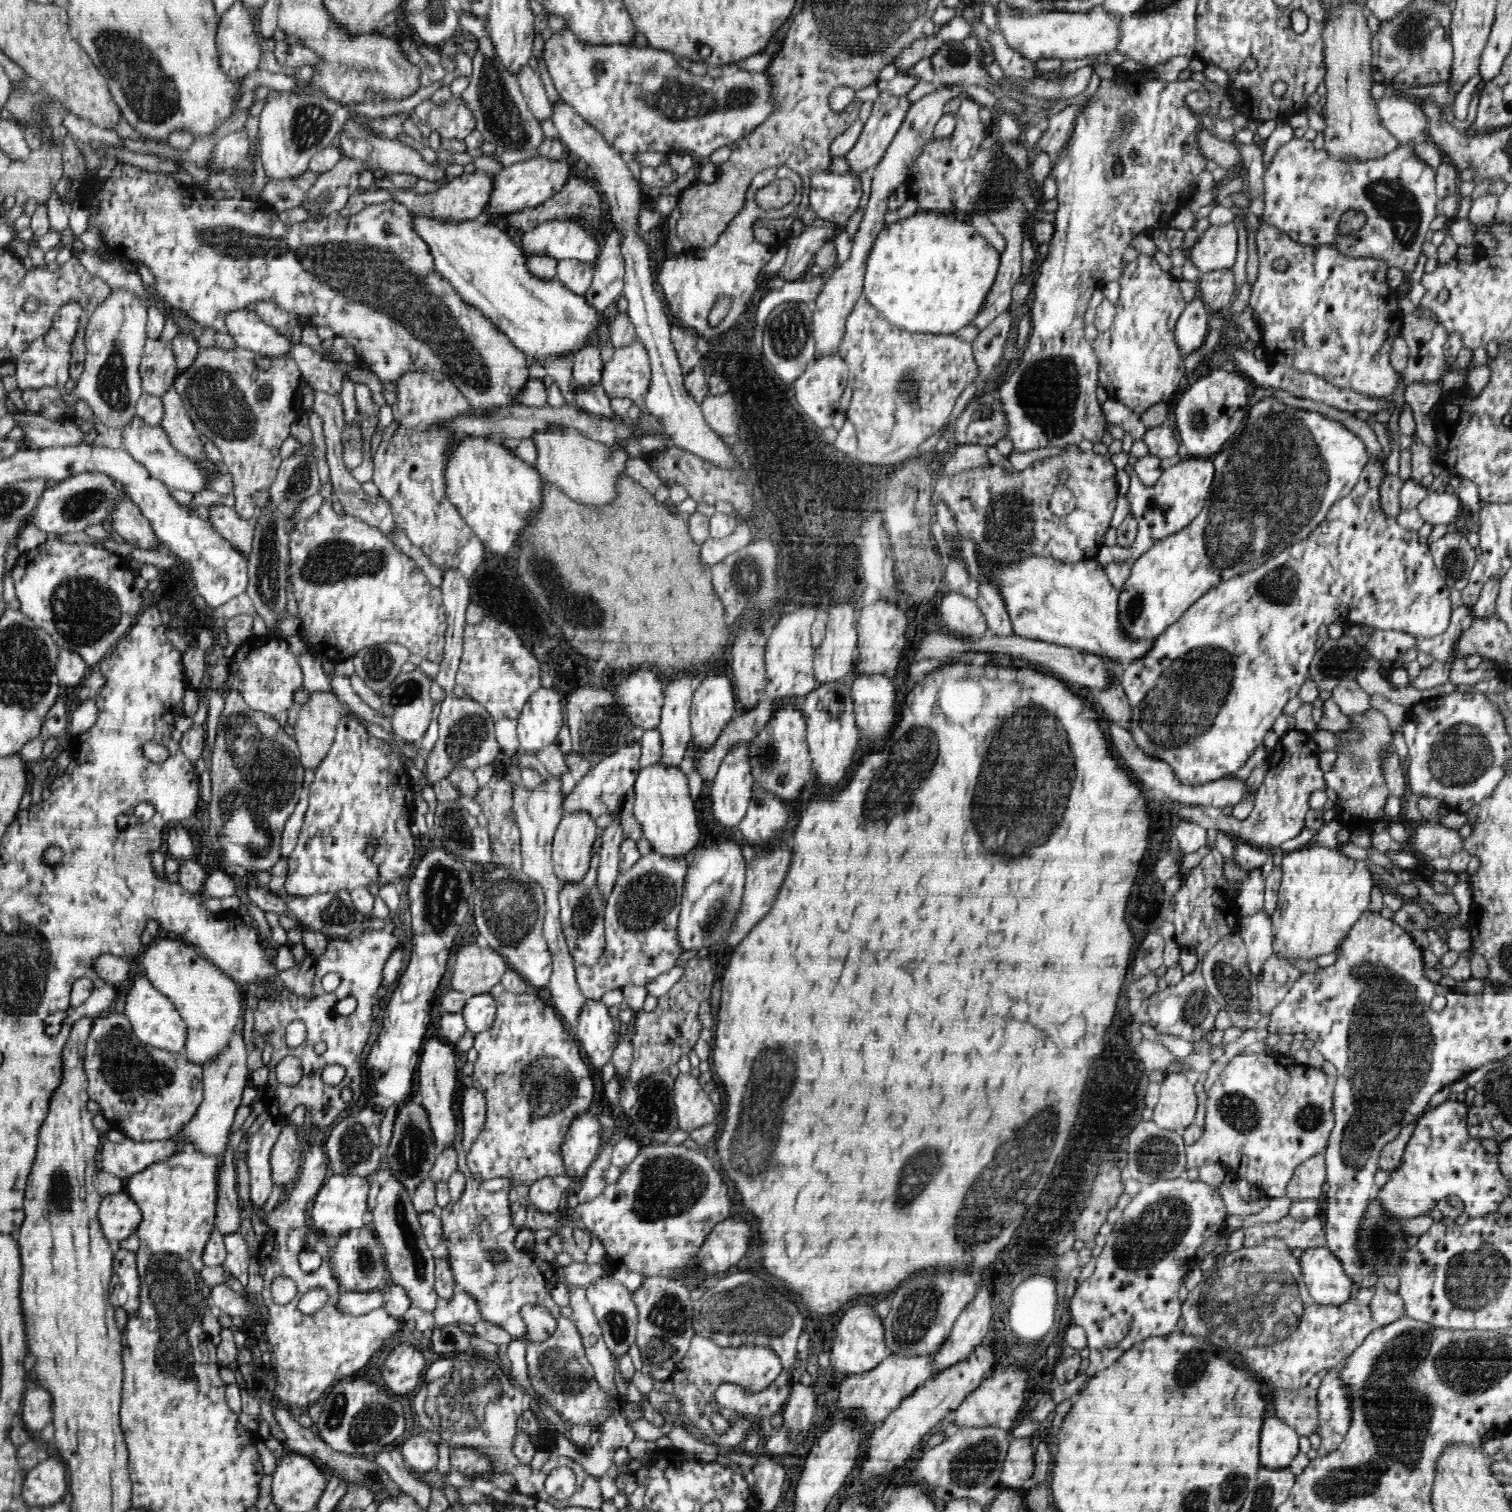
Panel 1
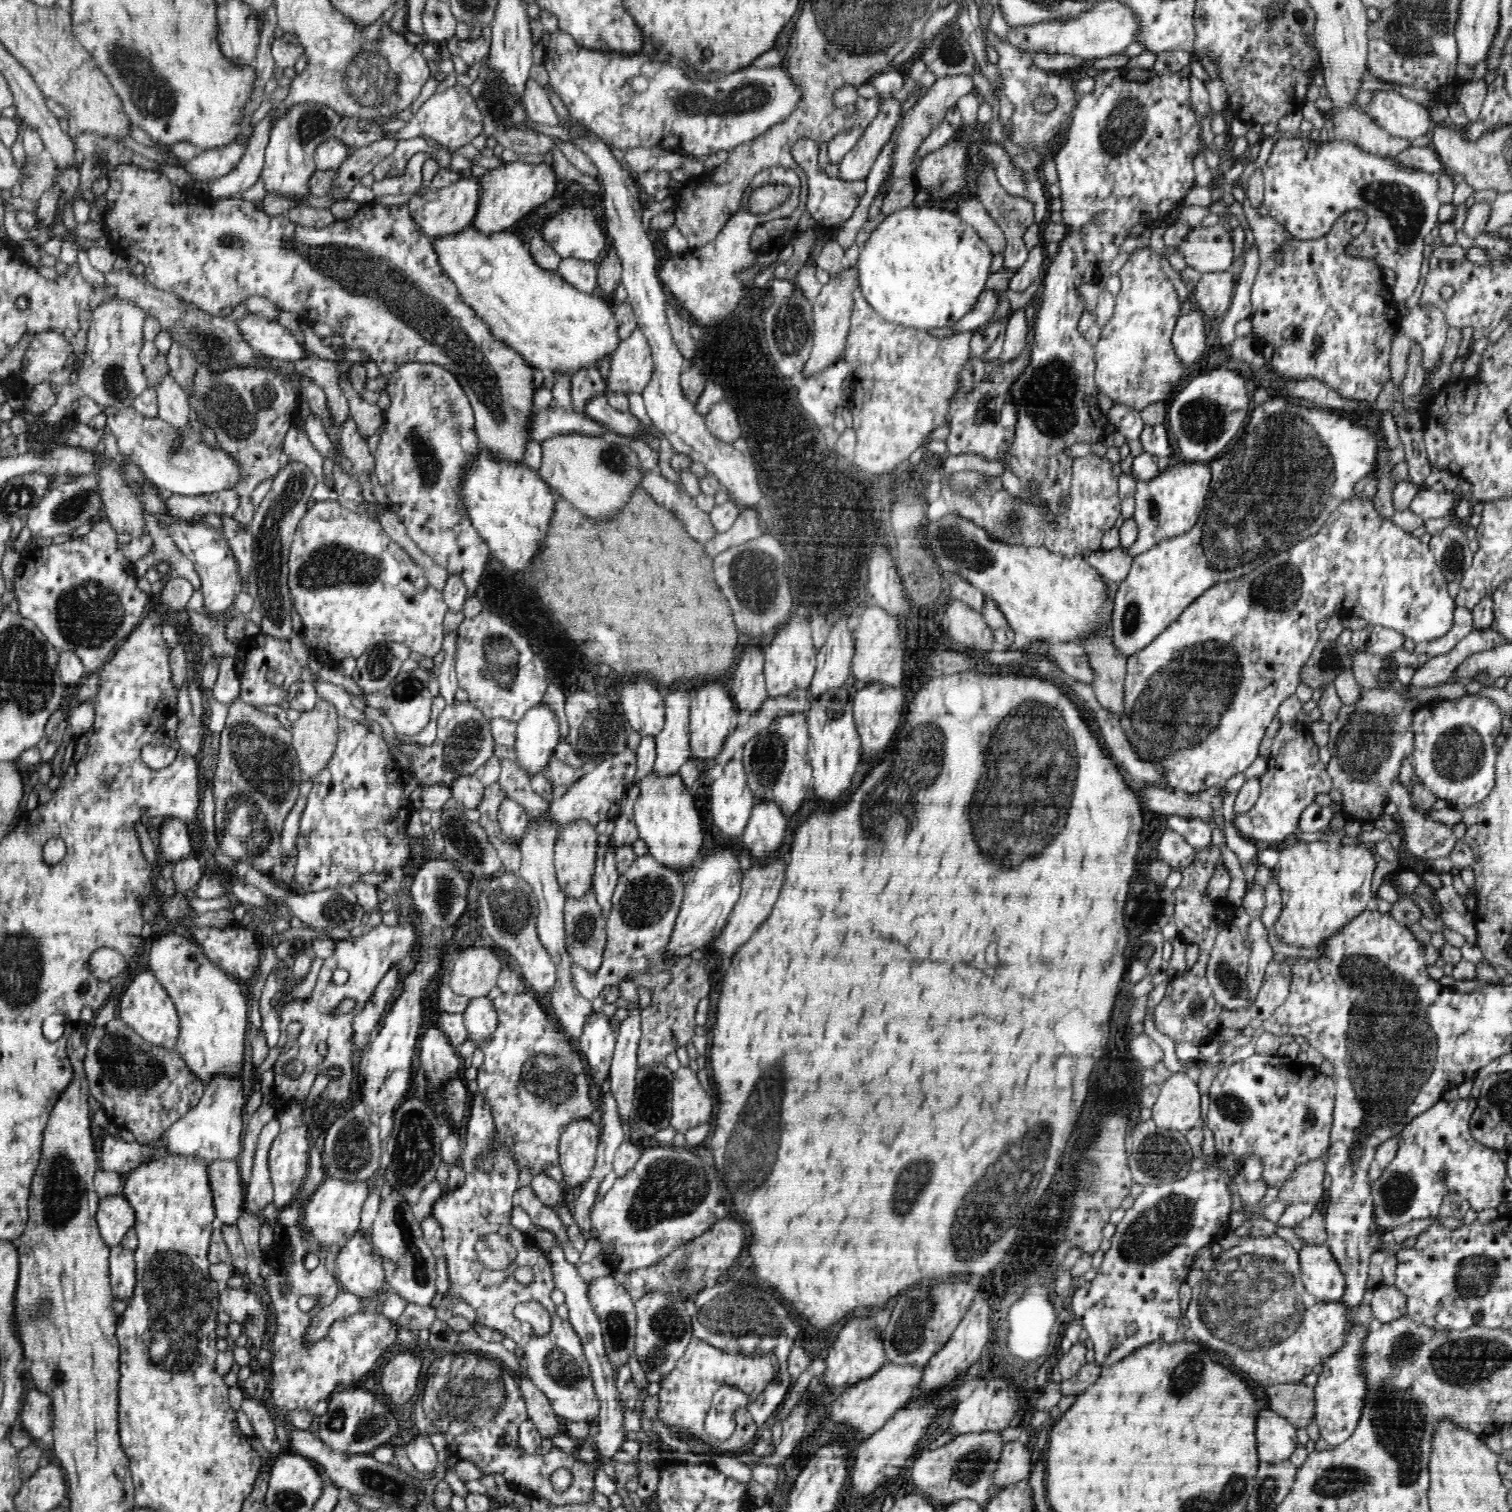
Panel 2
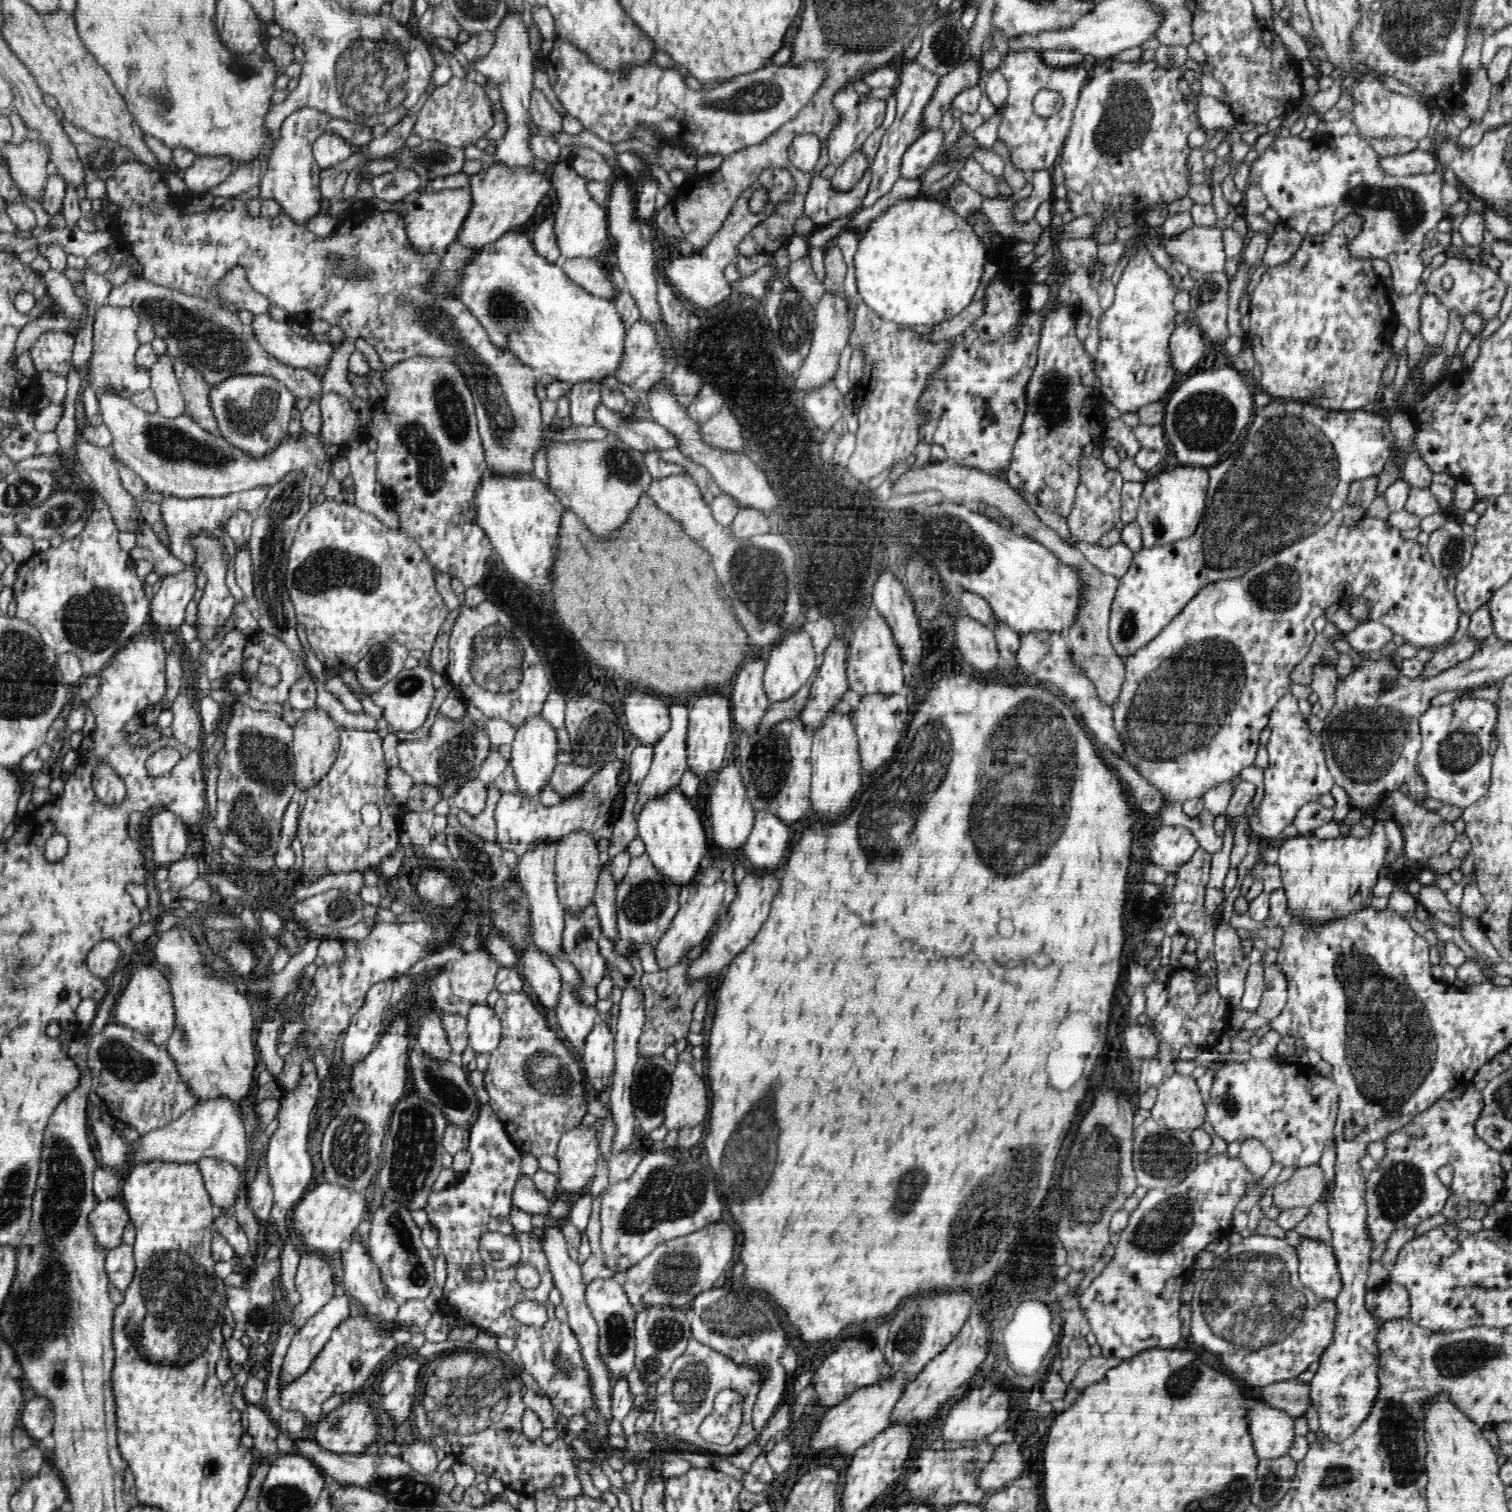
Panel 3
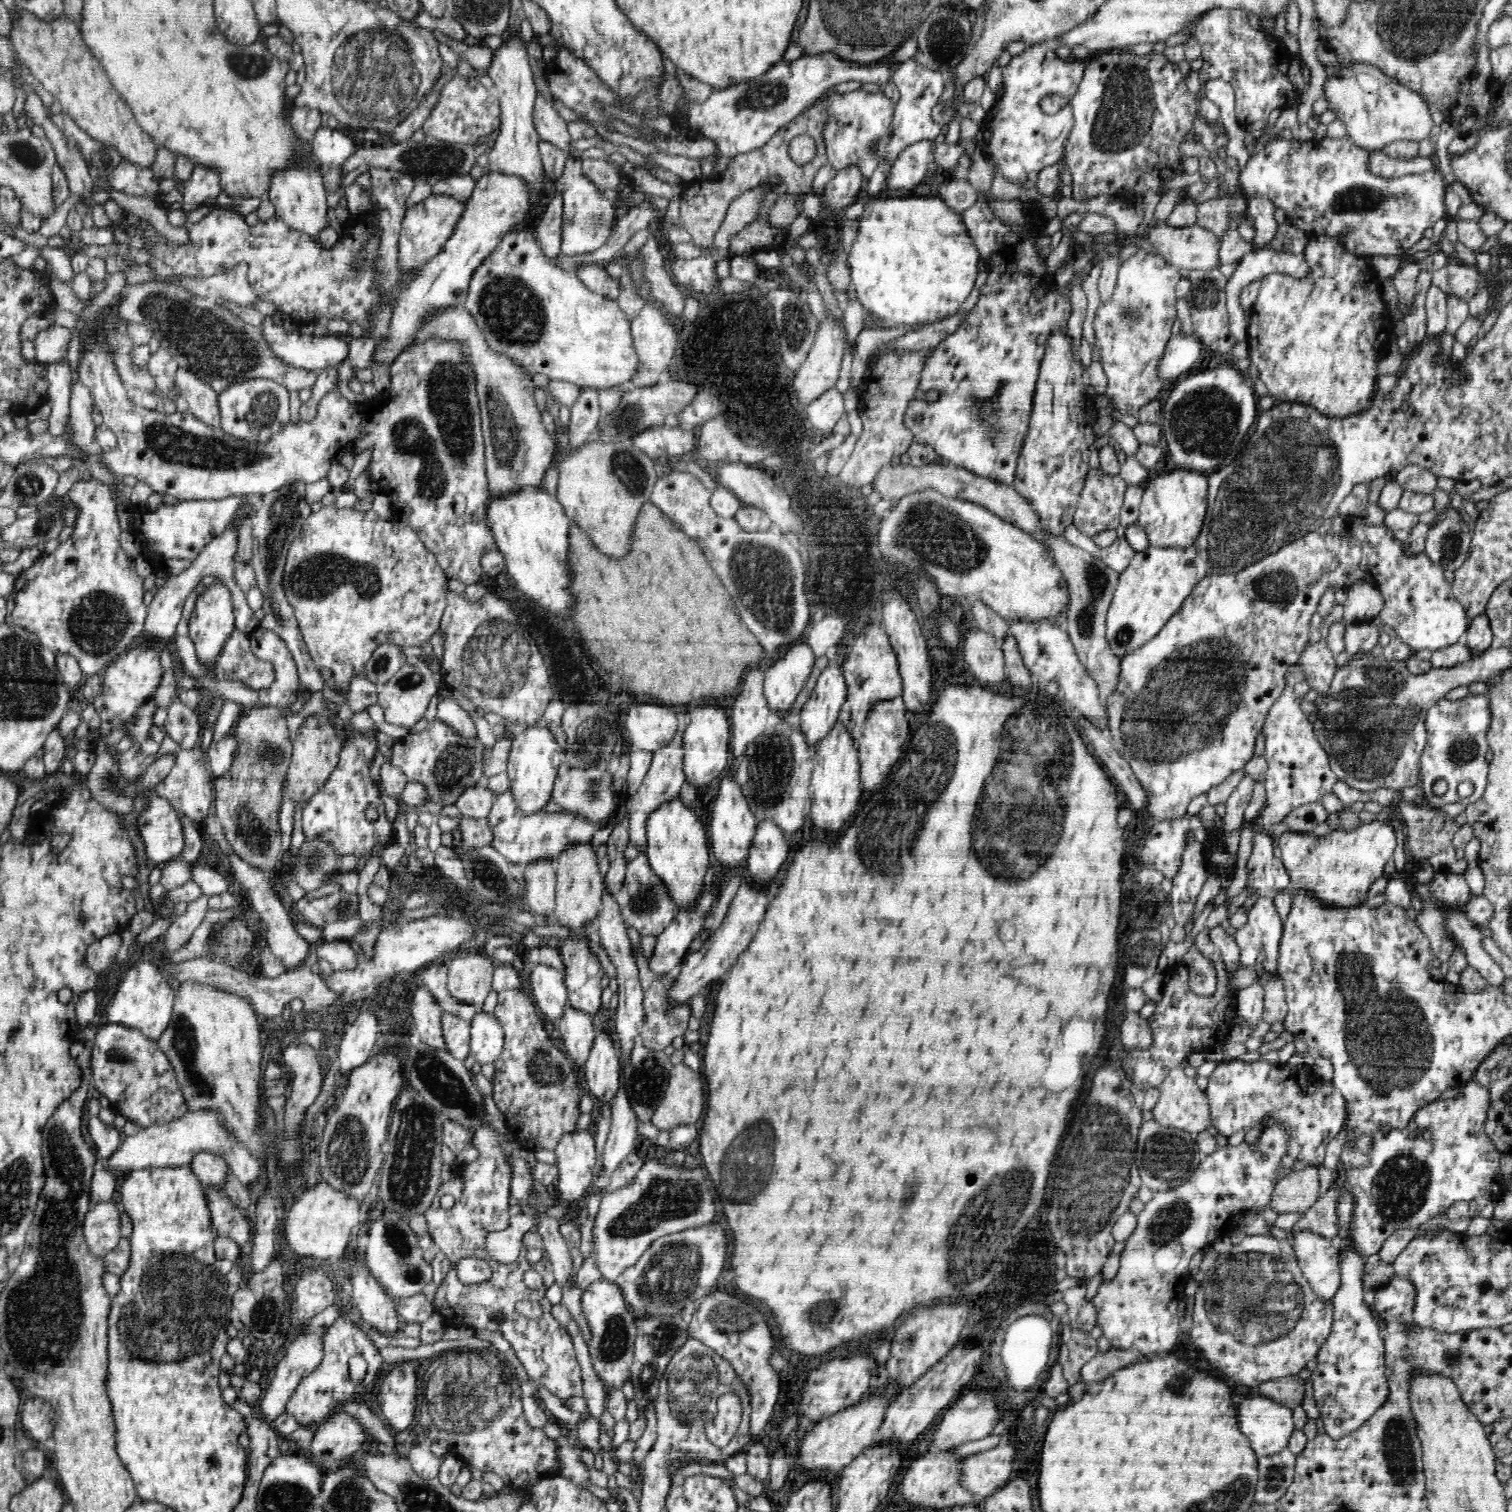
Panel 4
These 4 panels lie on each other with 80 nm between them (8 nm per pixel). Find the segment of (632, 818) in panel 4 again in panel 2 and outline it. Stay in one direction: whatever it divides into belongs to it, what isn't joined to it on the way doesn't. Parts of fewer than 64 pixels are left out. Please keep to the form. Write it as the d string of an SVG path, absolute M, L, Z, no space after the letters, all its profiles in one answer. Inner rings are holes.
M684 688L684 692L668 692L665 698L665 721L663 730L654 737L656 741L656 760L652 774L655 778L676 776L680 766L689 757L689 712L693 694Z

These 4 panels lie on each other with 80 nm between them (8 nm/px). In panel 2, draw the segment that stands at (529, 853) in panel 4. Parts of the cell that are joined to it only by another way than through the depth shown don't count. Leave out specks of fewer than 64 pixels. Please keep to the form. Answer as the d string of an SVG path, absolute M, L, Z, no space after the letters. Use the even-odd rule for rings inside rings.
M626 749L600 762L592 772L580 777L552 800L546 817L562 830L566 824L576 819L584 819L597 826L601 820L615 820L620 814L620 804L625 790L636 783L636 751ZM506 796L498 808L498 822L503 834L520 846L521 838L526 834L530 824L527 810Z

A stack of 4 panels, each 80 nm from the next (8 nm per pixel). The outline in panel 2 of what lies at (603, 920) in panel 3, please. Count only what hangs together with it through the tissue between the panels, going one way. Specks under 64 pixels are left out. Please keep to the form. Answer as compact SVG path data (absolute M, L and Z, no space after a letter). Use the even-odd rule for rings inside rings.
M608 843L606 854L595 860L592 886L596 900L600 907L602 907L602 913L604 913L606 918L611 909L611 898L614 894L619 875L618 869L616 869L616 853L612 849L612 845Z

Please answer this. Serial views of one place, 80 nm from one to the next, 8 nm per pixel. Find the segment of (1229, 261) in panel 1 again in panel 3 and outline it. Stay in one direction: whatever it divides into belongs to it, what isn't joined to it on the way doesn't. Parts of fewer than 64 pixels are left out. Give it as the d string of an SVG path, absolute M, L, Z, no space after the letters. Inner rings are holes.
M1194 225L1176 236L1162 235L1159 240L1169 256L1178 258L1189 269L1203 273L1223 272L1226 264L1222 228L1206 228Z

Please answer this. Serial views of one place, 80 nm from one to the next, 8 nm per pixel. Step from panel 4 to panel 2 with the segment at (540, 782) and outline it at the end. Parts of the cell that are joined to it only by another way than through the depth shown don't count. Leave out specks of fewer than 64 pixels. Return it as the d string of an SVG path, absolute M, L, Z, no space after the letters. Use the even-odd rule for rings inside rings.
M540 702L517 722L514 748L517 764L527 775L539 774L547 767L561 738L554 711Z

